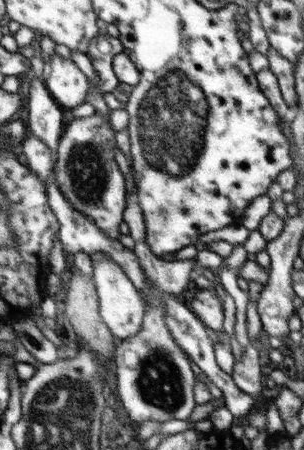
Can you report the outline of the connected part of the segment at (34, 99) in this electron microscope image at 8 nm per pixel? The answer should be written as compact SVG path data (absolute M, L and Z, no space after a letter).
M30 79L28 83L28 111L26 123L30 134L36 136L48 146L53 157L53 165L57 158L57 143L62 127L62 107L52 101L45 86L38 79Z

